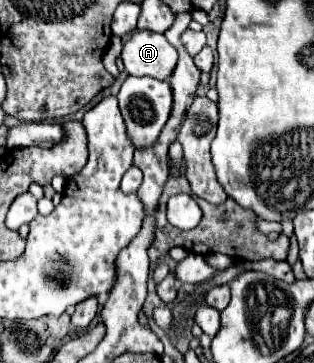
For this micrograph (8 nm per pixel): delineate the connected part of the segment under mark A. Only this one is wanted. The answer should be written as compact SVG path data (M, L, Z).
M139 31L123 45L121 59L129 75L149 75L165 81L177 65L177 49L163 33Z

